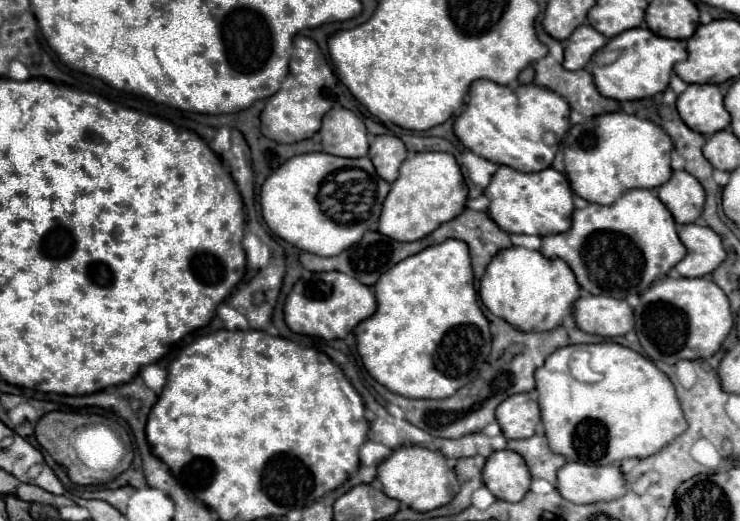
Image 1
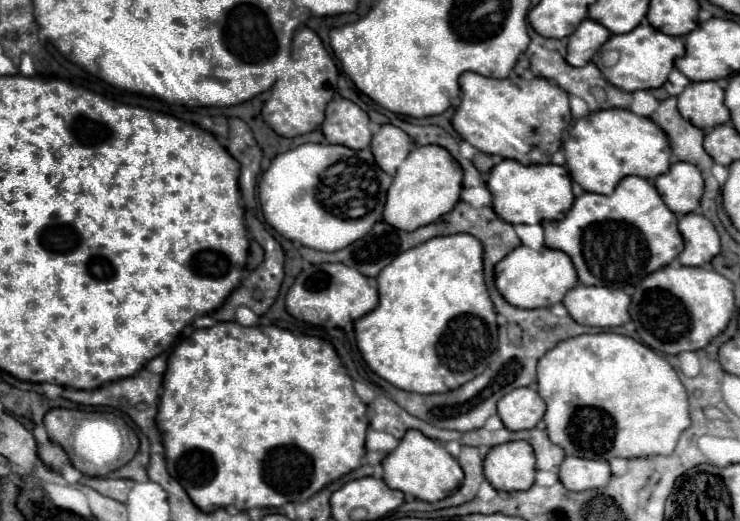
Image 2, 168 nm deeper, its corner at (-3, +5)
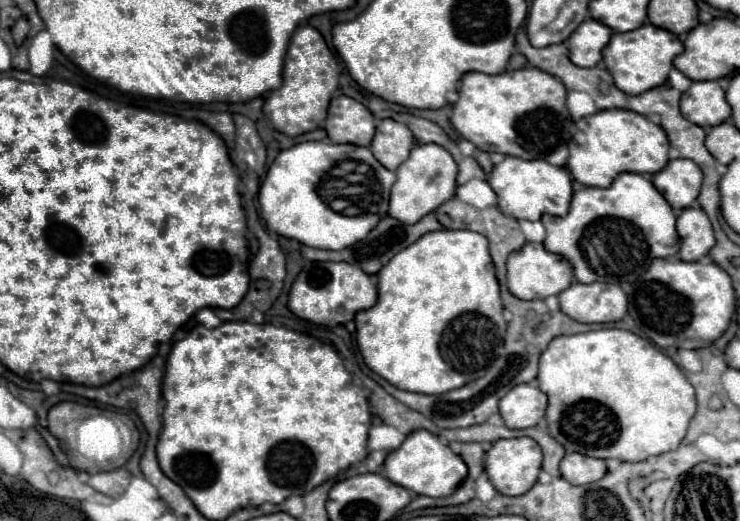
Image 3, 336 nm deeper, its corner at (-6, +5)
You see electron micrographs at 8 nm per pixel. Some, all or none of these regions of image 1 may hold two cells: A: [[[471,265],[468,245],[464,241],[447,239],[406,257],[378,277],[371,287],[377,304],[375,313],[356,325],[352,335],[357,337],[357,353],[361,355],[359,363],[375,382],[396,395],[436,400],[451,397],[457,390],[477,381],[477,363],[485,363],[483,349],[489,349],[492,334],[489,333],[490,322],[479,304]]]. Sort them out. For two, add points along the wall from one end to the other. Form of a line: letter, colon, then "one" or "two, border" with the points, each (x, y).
A: one

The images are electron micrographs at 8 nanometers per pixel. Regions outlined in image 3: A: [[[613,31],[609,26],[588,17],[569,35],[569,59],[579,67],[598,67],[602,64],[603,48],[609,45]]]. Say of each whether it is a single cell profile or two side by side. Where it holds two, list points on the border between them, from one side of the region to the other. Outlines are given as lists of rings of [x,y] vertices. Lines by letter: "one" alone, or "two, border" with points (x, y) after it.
A: one

